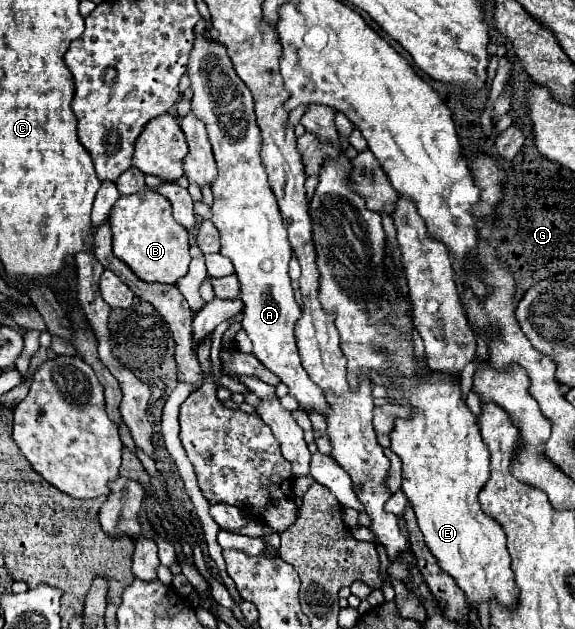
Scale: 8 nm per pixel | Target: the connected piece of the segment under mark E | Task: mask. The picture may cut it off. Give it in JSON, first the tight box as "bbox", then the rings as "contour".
{"bbox":[391,373,517,607],"contour":[[[431,373],[431,379],[419,387],[403,387],[409,393],[399,397],[393,395],[395,403],[413,405],[419,409],[409,421],[397,421],[391,433],[391,449],[403,461],[403,493],[407,495],[419,527],[423,531],[425,543],[431,553],[437,557],[439,567],[447,571],[459,587],[465,591],[471,605],[479,605],[479,601],[497,599],[505,607],[511,607],[517,599],[515,577],[511,571],[511,557],[505,547],[505,533],[489,515],[485,515],[479,507],[477,495],[485,487],[489,479],[489,451],[481,441],[481,433],[477,427],[475,417],[467,409],[465,401],[461,399],[461,389],[443,373]]]}

